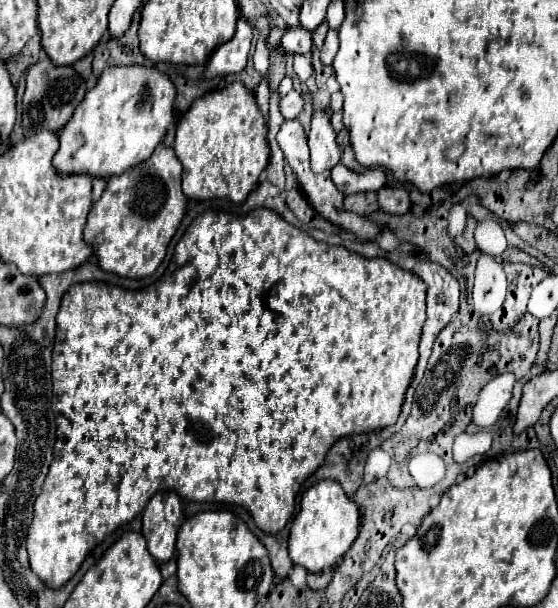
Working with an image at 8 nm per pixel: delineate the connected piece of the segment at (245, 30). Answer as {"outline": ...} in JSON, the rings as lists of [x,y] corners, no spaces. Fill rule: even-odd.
{"outline":[[[239,17],[235,35],[231,41],[219,45],[219,49],[211,55],[211,61],[207,65],[205,77],[215,77],[215,75],[229,75],[229,73],[241,73],[247,63],[249,47],[253,41],[253,27],[245,17]]]}

